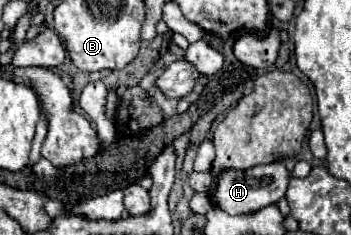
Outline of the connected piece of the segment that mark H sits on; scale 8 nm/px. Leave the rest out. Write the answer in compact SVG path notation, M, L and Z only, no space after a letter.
M271 162L265 166L255 166L255 168L249 168L243 172L225 170L217 182L215 202L221 210L225 210L227 214L233 214L233 216L257 212L269 204L277 204L285 196L289 180L291 180L291 174L283 162Z

